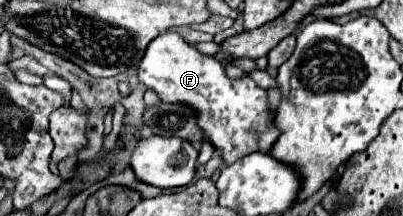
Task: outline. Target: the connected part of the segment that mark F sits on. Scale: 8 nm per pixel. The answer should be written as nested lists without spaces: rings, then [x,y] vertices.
[[[166,31],[150,41],[138,65],[140,81],[154,89],[166,103],[186,103],[198,111],[200,127],[216,149],[224,151],[224,163],[230,165],[252,151],[268,151],[278,133],[272,125],[272,115],[266,105],[266,91],[248,75],[232,81],[224,73],[224,65],[202,55],[178,33]]]

